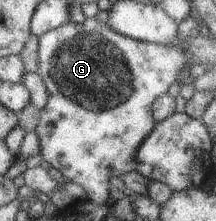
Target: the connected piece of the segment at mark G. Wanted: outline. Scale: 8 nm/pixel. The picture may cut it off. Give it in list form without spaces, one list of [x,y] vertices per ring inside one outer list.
[[[88,17],[81,23],[68,23],[61,27],[46,31],[38,37],[39,49],[38,60],[39,65],[37,73],[44,80],[49,92],[49,99],[46,106],[41,110],[41,117],[38,126],[35,128],[38,135],[40,155],[54,168],[58,168],[63,176],[66,176],[70,182],[75,182],[83,186],[87,192],[86,199],[97,203],[108,202],[109,187],[108,180],[112,176],[125,175],[130,171],[136,171],[137,160],[135,159],[136,151],[140,143],[150,134],[150,131],[156,126],[157,120],[152,112],[152,103],[160,95],[167,92],[170,85],[177,80],[180,70],[187,62],[187,52],[177,44],[151,43],[134,40],[133,38],[124,36],[114,32],[106,23],[98,22],[94,17]]]

